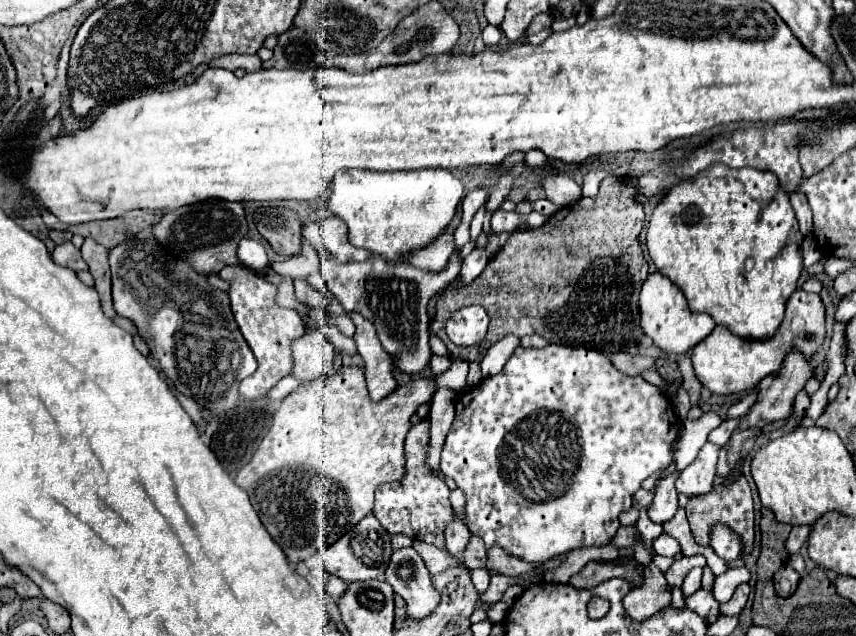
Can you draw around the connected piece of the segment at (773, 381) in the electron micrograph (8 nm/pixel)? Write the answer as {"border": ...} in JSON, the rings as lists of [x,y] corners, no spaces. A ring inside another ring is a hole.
{"border":[[[793,348],[785,360],[783,360],[783,366],[781,370],[775,374],[775,376],[767,376],[761,380],[761,384],[757,386],[757,392],[759,392],[759,402],[743,416],[739,428],[731,434],[729,442],[721,448],[719,452],[719,464],[717,464],[717,474],[721,478],[727,478],[729,472],[733,470],[733,466],[737,466],[741,462],[741,446],[745,440],[753,438],[765,424],[771,424],[771,422],[777,422],[777,420],[787,420],[791,416],[791,410],[793,410],[793,402],[795,402],[795,396],[805,388],[805,382],[813,378],[813,366],[811,366],[811,358],[803,356],[797,348]]]}

